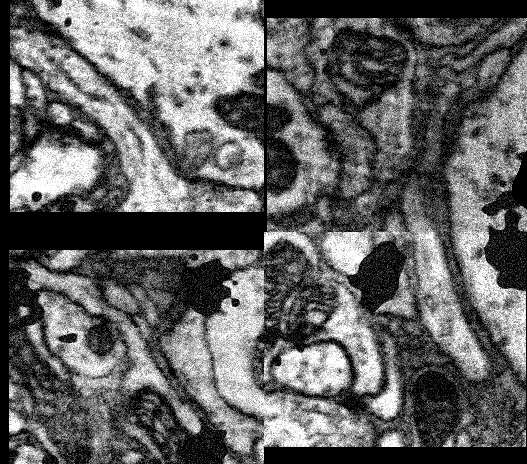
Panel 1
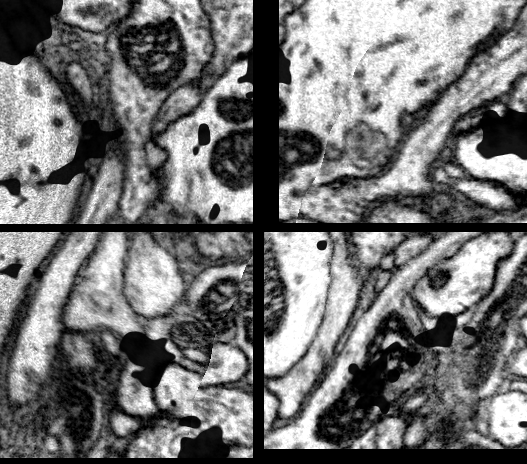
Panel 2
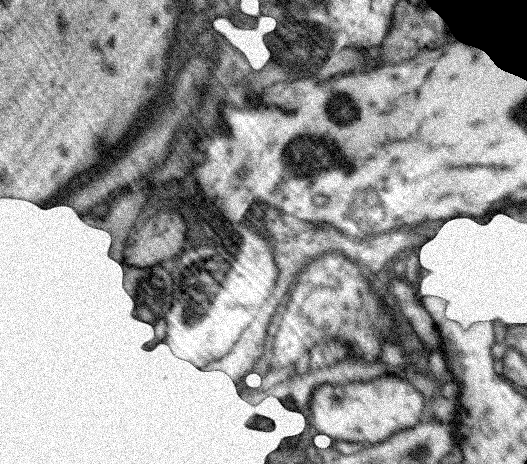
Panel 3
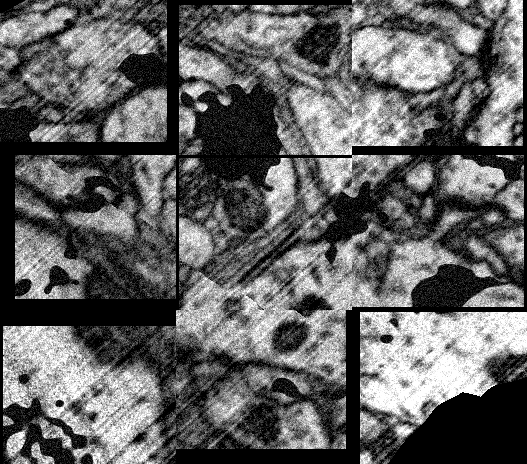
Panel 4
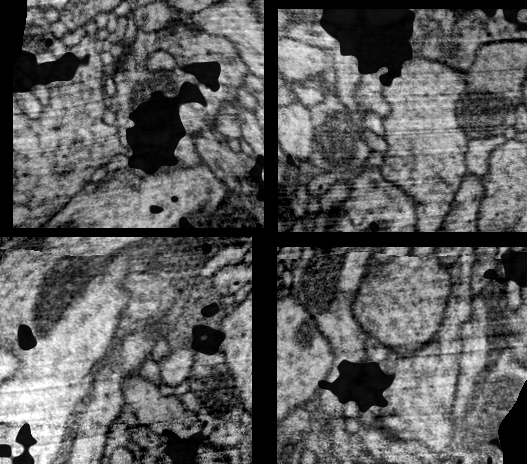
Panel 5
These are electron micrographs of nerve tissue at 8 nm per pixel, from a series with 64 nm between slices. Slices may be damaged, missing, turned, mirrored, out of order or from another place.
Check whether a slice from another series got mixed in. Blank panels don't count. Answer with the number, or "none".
5

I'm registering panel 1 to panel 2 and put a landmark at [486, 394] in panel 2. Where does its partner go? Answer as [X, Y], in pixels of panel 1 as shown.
[56, 449]

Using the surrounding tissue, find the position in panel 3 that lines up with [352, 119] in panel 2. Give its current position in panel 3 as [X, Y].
[368, 186]

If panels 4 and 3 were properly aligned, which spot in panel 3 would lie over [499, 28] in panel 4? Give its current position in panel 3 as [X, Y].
[461, 455]

